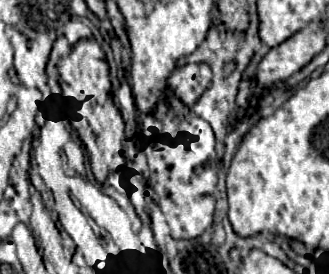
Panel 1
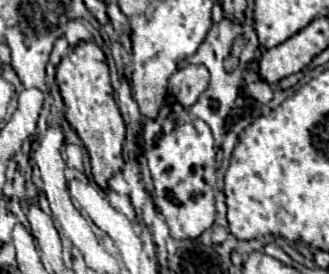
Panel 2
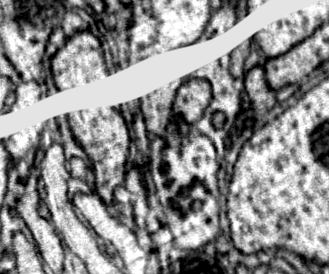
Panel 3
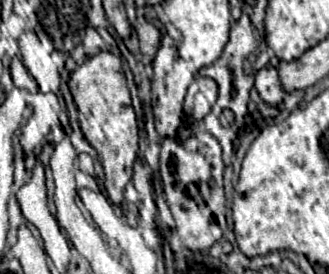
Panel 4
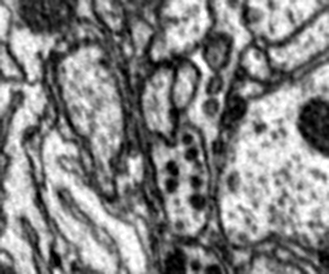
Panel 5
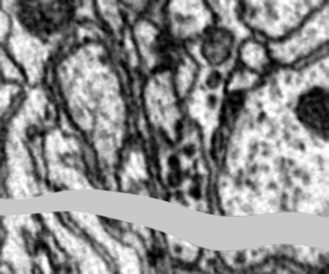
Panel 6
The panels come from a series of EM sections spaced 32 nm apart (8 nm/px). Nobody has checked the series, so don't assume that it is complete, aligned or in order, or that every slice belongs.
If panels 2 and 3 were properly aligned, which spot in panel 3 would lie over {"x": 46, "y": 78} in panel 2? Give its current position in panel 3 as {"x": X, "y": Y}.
{"x": 43, "y": 70}

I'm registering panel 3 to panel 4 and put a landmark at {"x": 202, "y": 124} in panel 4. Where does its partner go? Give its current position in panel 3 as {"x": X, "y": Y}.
{"x": 193, "y": 129}

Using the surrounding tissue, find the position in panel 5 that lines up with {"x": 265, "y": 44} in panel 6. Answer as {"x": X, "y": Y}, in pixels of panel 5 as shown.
{"x": 265, "y": 49}

